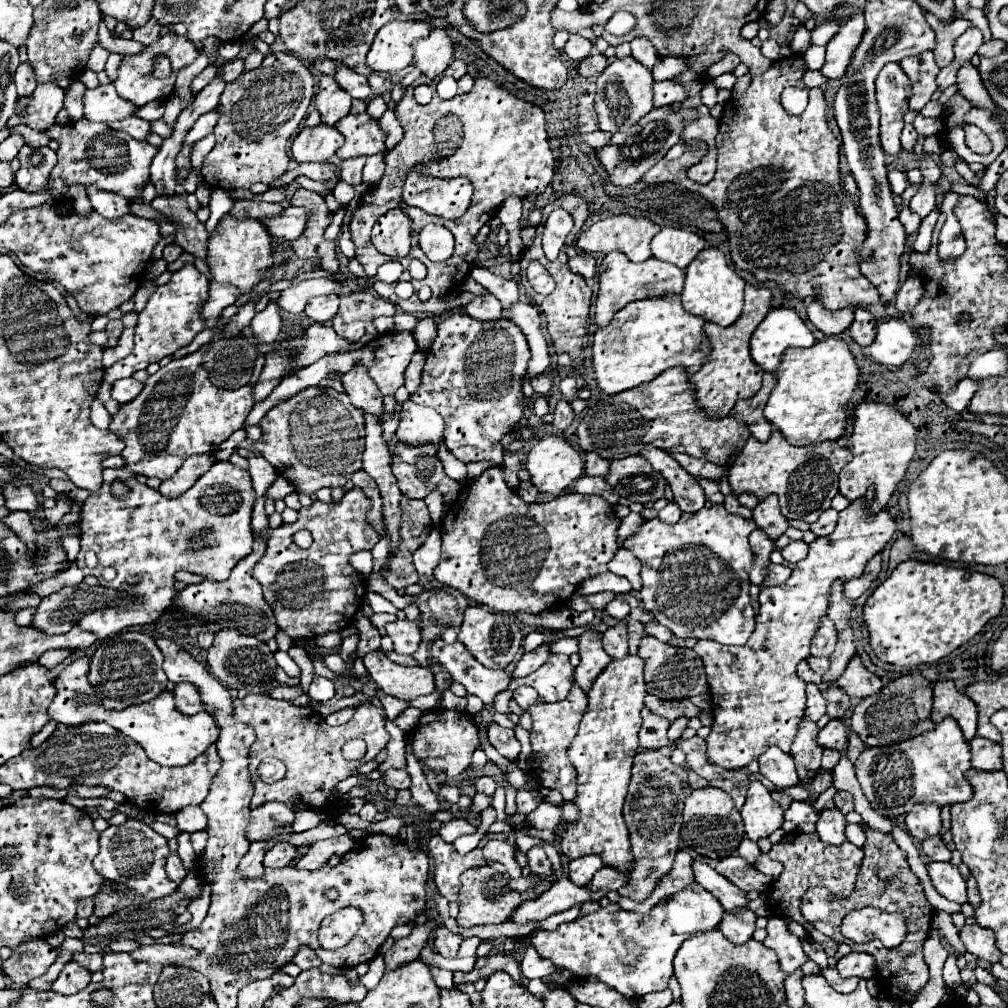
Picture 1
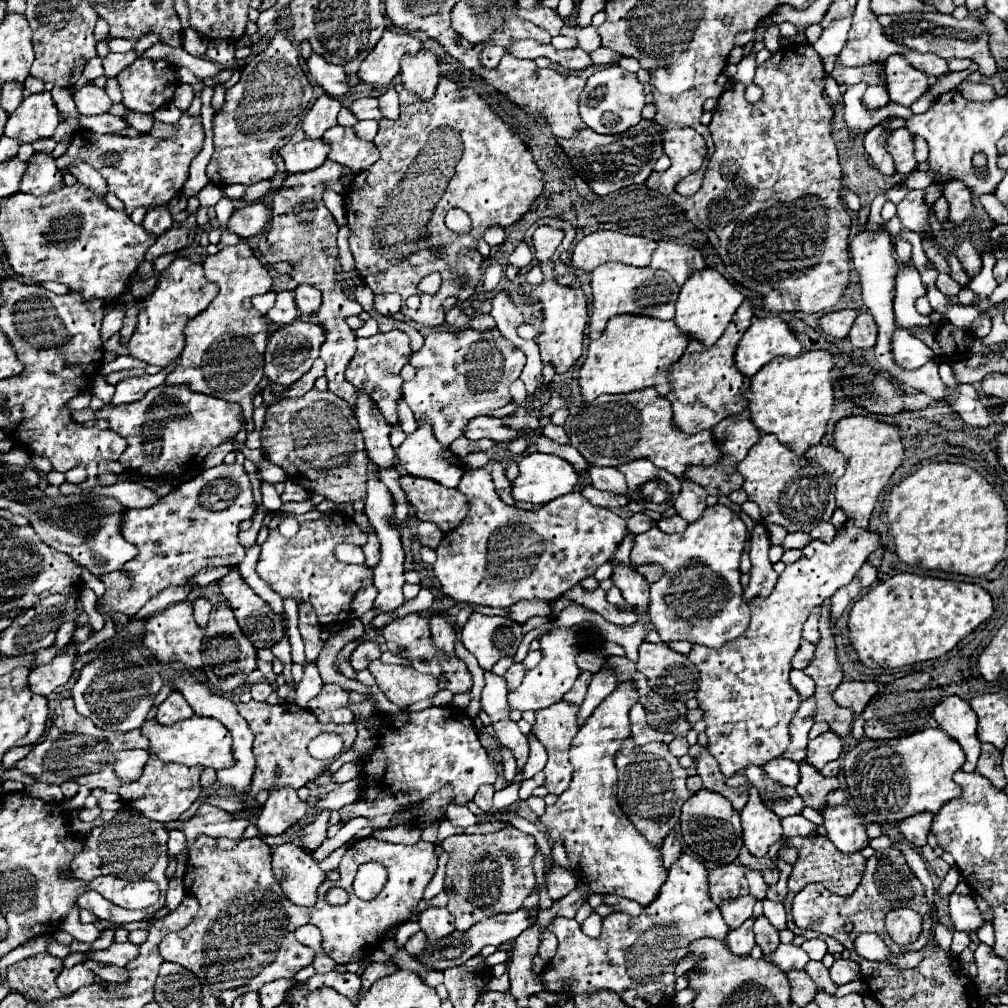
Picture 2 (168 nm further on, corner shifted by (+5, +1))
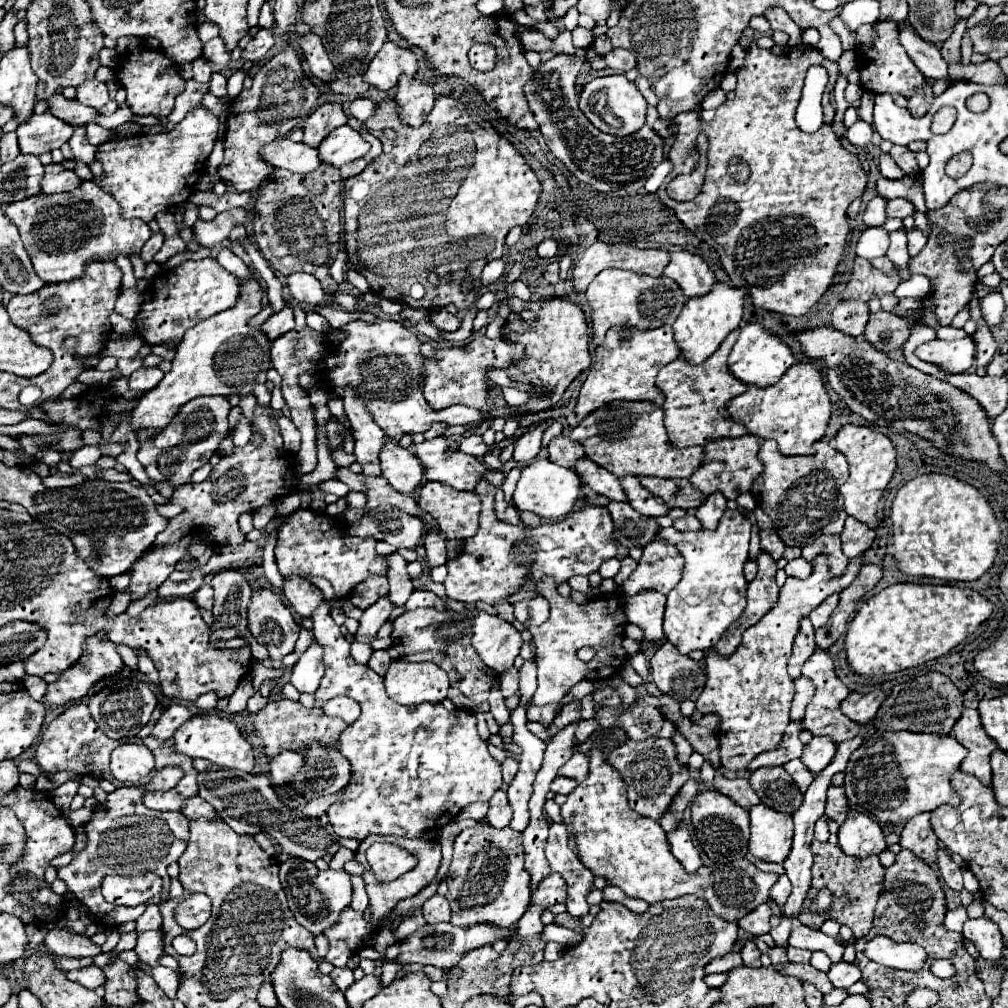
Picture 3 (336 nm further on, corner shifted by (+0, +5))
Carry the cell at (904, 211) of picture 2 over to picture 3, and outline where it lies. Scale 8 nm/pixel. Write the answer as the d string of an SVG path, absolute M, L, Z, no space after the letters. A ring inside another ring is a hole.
M898 197L898 199L888 201L888 207L886 207L886 215L888 217L900 217L900 219L904 219L906 215L914 215L914 213L916 213L916 207L908 199L900 199Z

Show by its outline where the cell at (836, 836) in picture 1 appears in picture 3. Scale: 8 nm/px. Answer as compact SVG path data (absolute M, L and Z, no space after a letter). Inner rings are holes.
M848 809L846 821L840 825L838 831L838 839L842 851L854 857L878 855L886 849L882 827L868 815L862 815L854 809Z

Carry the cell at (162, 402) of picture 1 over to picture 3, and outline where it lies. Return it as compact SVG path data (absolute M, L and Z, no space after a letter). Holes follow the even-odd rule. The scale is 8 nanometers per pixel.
M196 397L182 405L176 413L176 417L156 435L150 435L148 429L140 429L136 433L140 449L138 449L138 461L146 469L148 477L152 481L170 481L174 487L190 483L190 475L210 461L210 457L216 453L222 439L228 437L228 413L232 405L228 397Z

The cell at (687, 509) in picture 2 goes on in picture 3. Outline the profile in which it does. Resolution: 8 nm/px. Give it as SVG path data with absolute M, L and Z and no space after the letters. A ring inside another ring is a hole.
M716 491L716 493L710 493L700 507L696 507L696 517L700 519L700 523L706 527L706 529L714 529L722 517L726 509L726 497Z

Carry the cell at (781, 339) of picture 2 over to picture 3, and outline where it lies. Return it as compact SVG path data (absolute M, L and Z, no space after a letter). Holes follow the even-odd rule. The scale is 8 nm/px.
M748 323L732 347L732 353L728 357L728 367L734 373L734 377L738 377L742 383L768 387L768 385L776 383L784 375L784 371L790 365L794 365L794 361L796 359L794 359L790 347L778 335L764 329L760 323Z

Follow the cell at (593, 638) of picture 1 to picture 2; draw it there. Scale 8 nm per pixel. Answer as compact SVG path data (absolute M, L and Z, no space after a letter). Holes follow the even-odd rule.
M583 671L583 673L577 677L575 685L563 695L563 701L569 701L569 703L573 703L573 705L581 705L581 701L585 699L585 693L587 693L589 679L591 679L591 677L593 677L593 675L591 675L589 671Z

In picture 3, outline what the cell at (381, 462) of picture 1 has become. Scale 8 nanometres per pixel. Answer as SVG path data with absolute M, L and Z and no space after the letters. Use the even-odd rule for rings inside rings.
M388 595L380 597L372 607L368 607L360 619L356 641L372 641L378 629L384 625L384 621L390 617L392 609L394 609L394 603L388 599Z

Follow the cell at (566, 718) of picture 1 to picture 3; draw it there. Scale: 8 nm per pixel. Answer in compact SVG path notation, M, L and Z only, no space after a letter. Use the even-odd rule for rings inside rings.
M556 777L550 785L550 791L554 793L562 793L562 795L568 795L578 783L572 779L572 777Z

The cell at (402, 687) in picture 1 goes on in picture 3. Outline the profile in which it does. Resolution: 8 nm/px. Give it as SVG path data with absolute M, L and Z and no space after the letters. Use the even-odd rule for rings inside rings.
M396 659L390 663L386 675L384 675L386 693L390 699L394 699L400 705L418 705L418 703L440 703L446 699L446 691L450 687L448 675L434 663L408 663L402 659Z

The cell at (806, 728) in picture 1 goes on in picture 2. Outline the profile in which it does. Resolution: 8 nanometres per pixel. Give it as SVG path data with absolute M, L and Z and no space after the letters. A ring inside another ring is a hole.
M801 761L801 781L797 785L797 793L805 801L805 807L823 811L827 807L827 795L839 789L837 777L823 777L813 765Z

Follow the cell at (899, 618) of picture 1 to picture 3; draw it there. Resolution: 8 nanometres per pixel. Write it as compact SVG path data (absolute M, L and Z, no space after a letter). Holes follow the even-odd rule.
M894 583L872 595L848 625L844 649L858 675L880 677L906 667L918 667L946 655L986 621L994 605L978 591L956 585Z

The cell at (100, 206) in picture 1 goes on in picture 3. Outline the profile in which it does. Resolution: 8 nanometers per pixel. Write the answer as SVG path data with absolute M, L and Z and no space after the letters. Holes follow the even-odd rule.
M78 127L74 129L74 135L70 137L68 145L72 149L72 155L74 155L74 161L82 161L86 165L90 165L94 161L94 153L96 153L96 147L90 145L86 139L84 139L84 127Z

